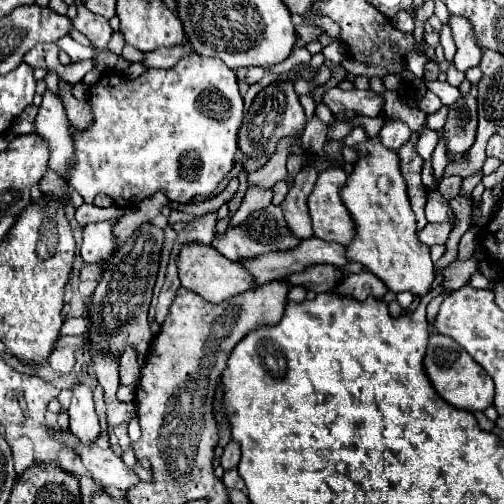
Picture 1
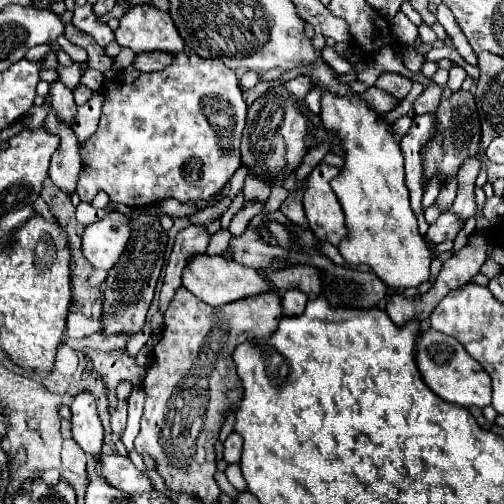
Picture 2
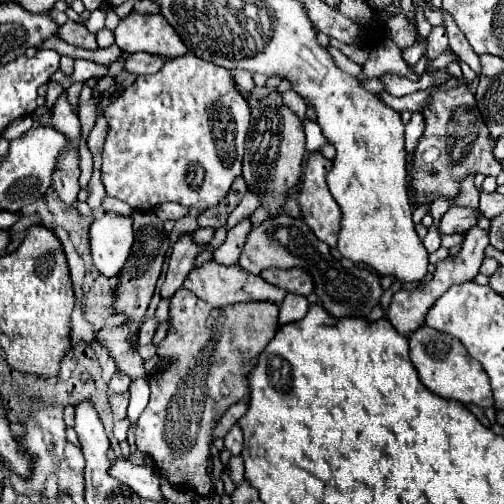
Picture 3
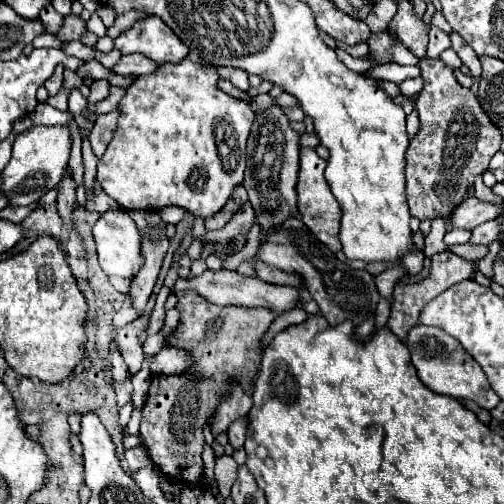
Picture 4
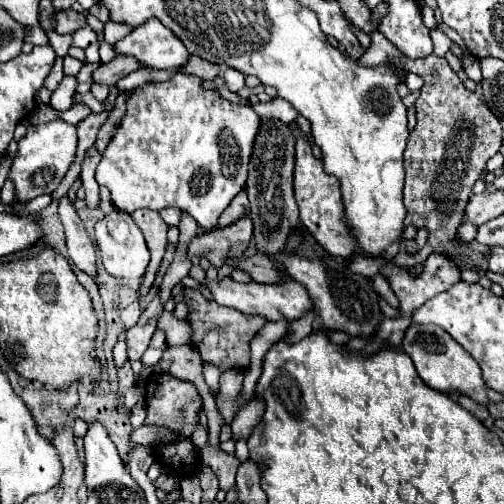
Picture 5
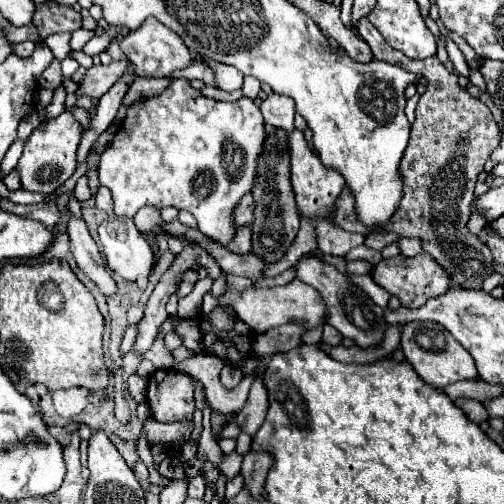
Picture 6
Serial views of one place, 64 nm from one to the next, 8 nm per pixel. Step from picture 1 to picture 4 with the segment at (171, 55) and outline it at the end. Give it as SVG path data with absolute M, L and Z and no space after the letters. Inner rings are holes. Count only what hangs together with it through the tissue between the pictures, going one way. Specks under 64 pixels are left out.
M136 54L122 56L120 62L110 68L110 72L118 76L130 76L130 74L142 76L142 74L152 74L154 70L156 70L156 64L152 64L152 60L144 60L144 56L136 56Z

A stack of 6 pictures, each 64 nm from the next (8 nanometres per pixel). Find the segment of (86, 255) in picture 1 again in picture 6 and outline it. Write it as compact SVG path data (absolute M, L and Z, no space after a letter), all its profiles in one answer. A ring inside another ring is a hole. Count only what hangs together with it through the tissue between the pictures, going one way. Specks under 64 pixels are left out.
M110 216L98 228L108 268L124 280L150 276L154 254L148 240L134 228L132 218Z

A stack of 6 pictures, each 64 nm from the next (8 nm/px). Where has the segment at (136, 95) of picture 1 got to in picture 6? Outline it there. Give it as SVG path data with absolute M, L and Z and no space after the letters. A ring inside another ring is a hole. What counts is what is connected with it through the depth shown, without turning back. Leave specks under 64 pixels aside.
M178 78L160 96L134 102L128 108L128 116L122 122L120 132L116 132L112 146L100 156L100 184L110 188L116 216L132 218L138 208L146 204L156 208L184 208L196 218L200 232L220 244L228 244L236 234L234 208L256 184L258 158L264 150L264 140L264 118L252 100L240 98L238 102L218 102L202 96L186 78Z

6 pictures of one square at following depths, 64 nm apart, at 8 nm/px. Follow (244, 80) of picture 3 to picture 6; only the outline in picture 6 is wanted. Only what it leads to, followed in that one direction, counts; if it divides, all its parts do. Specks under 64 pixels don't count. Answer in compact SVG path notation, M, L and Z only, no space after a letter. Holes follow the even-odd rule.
M212 64L214 68L214 82L216 82L216 88L218 90L224 90L224 92L234 92L234 90L240 90L242 88L242 74L228 66L228 64Z

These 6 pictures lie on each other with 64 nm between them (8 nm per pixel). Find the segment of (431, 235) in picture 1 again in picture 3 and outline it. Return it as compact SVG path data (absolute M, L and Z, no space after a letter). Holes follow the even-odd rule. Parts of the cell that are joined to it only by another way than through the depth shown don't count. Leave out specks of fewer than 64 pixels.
M450 206L448 212L444 214L442 222L440 222L440 232L444 234L454 234L454 232L468 232L472 226L478 224L482 210L474 210L474 208L466 208L466 206Z

